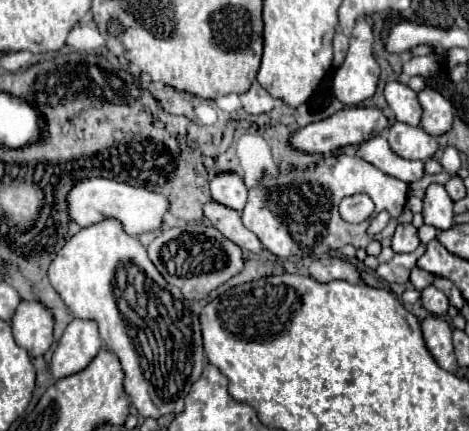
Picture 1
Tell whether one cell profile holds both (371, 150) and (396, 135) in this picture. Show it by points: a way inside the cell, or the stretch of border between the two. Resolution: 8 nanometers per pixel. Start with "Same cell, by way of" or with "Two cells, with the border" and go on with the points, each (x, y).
Two cells, with the border (385, 136), (387, 142), (389, 143), (389, 146), (391, 147), (391, 150), (397, 156), (412, 161), (420, 160), (424, 163)

